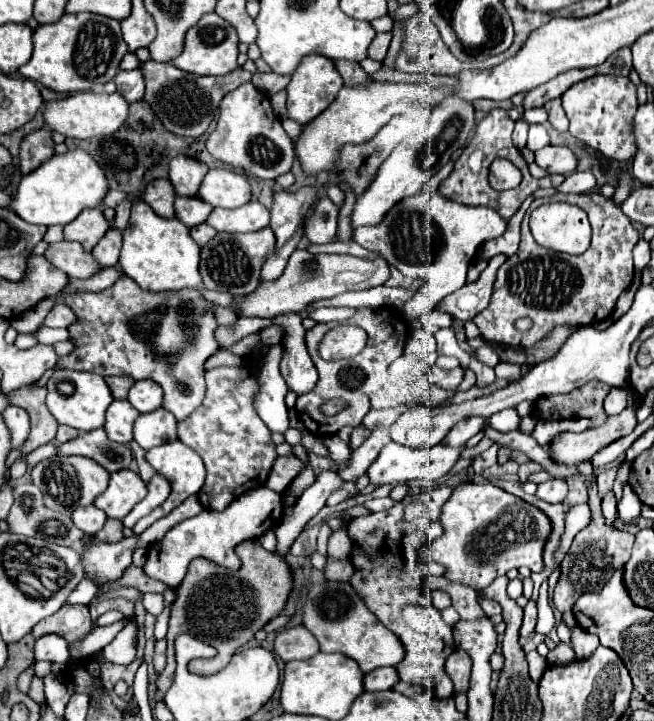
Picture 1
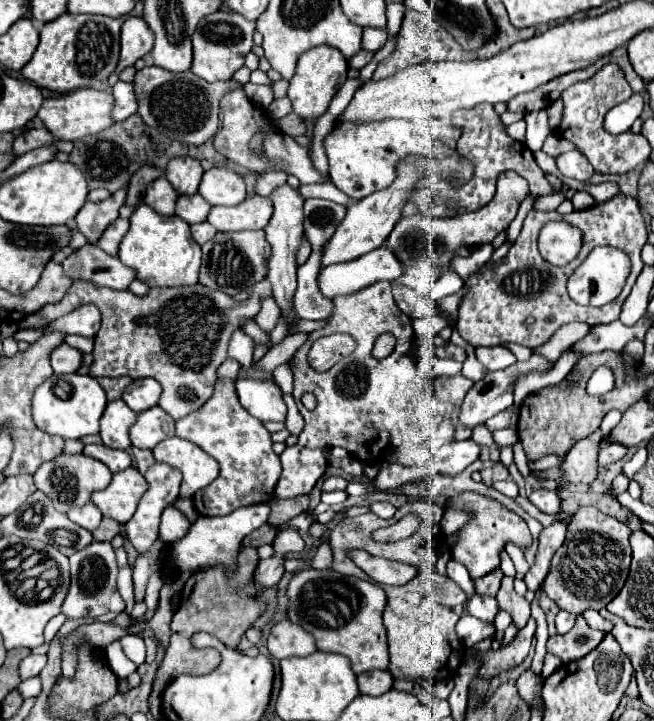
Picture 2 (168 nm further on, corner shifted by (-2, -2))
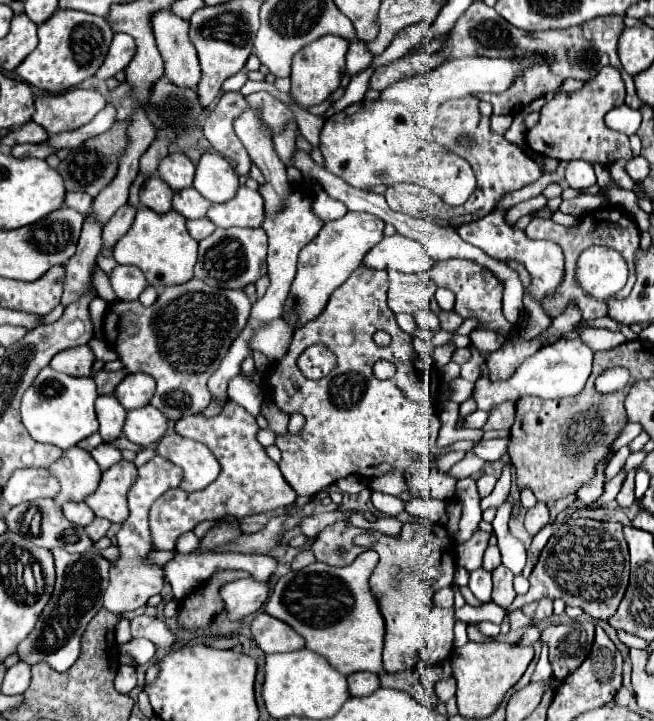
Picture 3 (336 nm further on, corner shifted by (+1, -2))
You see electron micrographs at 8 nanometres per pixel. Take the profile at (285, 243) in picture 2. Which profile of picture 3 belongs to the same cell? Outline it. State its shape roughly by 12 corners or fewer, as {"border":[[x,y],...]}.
{"border":[[248,108],[234,124],[252,162],[262,170],[260,194],[268,216],[288,200],[286,166]]}

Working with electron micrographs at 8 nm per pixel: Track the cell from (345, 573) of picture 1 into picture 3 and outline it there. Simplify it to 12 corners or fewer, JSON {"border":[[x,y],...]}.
{"border":[[310,548],[304,550],[294,558],[292,570],[314,564],[314,552]]}

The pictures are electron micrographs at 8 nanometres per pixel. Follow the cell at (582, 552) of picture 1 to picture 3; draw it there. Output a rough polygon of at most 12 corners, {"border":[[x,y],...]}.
{"border":[[568,518],[526,604],[562,598],[608,620],[628,586],[622,524]]}

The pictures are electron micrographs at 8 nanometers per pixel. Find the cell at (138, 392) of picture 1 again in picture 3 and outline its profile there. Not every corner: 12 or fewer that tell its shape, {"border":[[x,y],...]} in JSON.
{"border":[[126,376],[114,396],[126,410],[146,406],[156,392],[152,376]]}

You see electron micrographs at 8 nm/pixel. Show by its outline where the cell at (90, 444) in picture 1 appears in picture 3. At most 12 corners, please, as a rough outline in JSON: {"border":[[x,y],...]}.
{"border":[[106,442],[90,454],[102,470],[118,464],[122,452]]}

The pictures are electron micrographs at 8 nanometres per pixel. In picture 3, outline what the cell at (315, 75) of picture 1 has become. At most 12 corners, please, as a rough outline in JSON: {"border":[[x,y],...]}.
{"border":[[332,34],[292,60],[290,96],[322,104],[346,72],[348,42]]}

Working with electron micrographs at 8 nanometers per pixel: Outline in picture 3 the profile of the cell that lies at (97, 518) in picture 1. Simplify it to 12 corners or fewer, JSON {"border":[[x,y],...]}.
{"border":[[84,502],[64,504],[64,516],[88,526],[94,512]]}

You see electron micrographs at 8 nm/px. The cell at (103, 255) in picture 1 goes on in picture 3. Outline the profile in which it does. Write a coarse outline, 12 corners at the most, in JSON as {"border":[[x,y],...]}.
{"border":[[124,206],[102,230],[102,248],[112,246],[128,232],[136,208]]}

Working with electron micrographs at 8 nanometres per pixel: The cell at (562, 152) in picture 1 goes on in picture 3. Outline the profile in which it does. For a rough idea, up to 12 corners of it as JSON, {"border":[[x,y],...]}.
{"border":[[572,160],[564,178],[570,188],[596,184],[594,168],[588,162]]}

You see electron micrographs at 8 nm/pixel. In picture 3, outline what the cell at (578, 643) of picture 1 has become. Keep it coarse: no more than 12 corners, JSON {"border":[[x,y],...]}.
{"border":[[592,620],[548,626],[550,664],[564,680],[594,642]]}

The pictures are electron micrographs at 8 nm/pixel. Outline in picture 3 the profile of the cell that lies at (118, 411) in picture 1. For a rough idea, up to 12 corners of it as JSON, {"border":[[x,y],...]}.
{"border":[[98,396],[100,436],[112,442],[122,436],[126,410],[114,396]]}

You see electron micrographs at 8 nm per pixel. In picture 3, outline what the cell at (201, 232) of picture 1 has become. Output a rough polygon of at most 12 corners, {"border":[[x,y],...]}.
{"border":[[208,218],[188,220],[186,228],[194,240],[204,240],[216,226]]}

